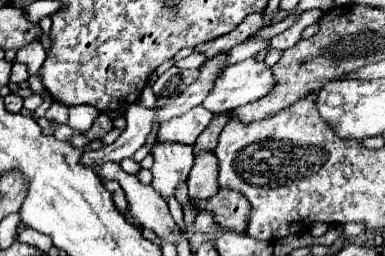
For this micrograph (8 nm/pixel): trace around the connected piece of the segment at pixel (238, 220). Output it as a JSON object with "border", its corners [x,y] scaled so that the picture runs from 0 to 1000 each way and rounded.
{"border":[[[574,734],[553,773],[543,773],[543,789],[506,789],[506,813],[553,828],[558,867],[584,891],[605,891],[616,906],[642,898],[652,789],[631,758],[616,758],[610,742]]]}

